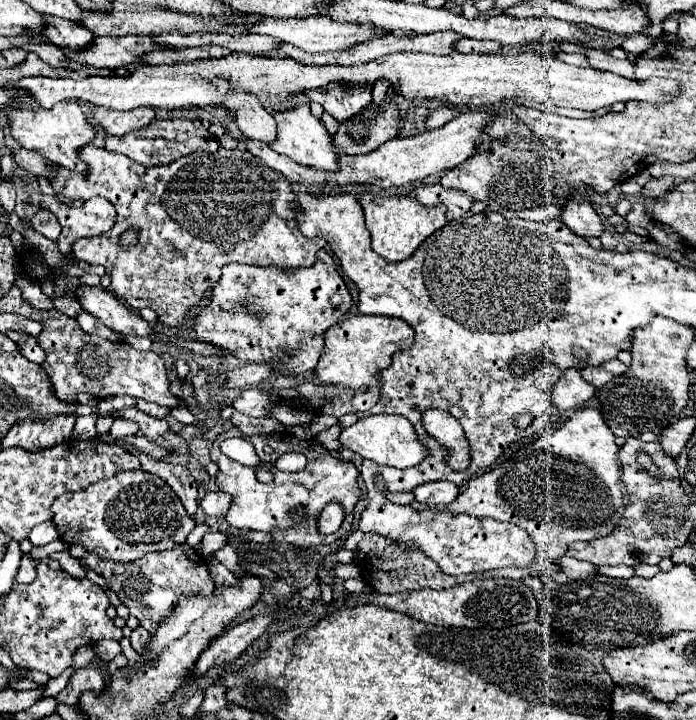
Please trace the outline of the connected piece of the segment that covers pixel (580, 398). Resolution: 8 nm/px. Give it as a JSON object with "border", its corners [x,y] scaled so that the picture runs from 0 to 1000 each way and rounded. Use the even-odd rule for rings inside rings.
{"border":[[[820,511],[795,536],[795,542],[792,542],[792,558],[809,575],[812,569],[820,569],[820,567],[843,558],[852,547],[855,547],[855,539],[835,525],[832,514]]]}

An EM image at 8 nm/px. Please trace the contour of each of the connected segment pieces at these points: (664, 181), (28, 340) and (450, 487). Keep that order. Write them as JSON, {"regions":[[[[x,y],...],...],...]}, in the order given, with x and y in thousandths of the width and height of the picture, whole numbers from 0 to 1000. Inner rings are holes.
{"regions":[[[[950,244],[950,247],[935,247],[927,258],[924,258],[924,272],[927,275],[950,275],[955,272],[955,267],[967,258],[967,247],[964,244]]],[[[16,461],[16,472],[24,478],[27,492],[36,494],[42,503],[62,506],[65,489],[56,486],[56,478],[53,478],[53,472],[47,467],[27,467],[27,461]]],[[[614,669],[614,672],[602,672],[596,681],[596,694],[614,703],[642,703],[648,700],[657,686],[659,678],[648,669]]]]}

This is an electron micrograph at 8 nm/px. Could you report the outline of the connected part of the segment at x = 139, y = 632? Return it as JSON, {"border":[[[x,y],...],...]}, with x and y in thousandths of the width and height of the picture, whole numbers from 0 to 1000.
{"border":[[[205,869],[194,872],[188,878],[188,897],[194,900],[194,906],[205,906],[214,897],[214,886],[217,886],[217,881]]]}

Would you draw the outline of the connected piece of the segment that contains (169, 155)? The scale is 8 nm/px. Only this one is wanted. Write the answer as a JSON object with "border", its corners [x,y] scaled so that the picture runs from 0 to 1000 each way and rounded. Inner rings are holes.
{"border":[[[226,167],[220,175],[208,178],[205,183],[188,183],[182,189],[157,189],[151,194],[151,206],[157,211],[171,211],[185,217],[188,222],[208,228],[208,231],[231,231],[243,228],[260,217],[269,217],[274,211],[309,211],[315,208],[315,197],[309,189],[300,186],[297,178],[289,175],[286,167]],[[228,183],[243,183],[243,194],[228,192]]]}

